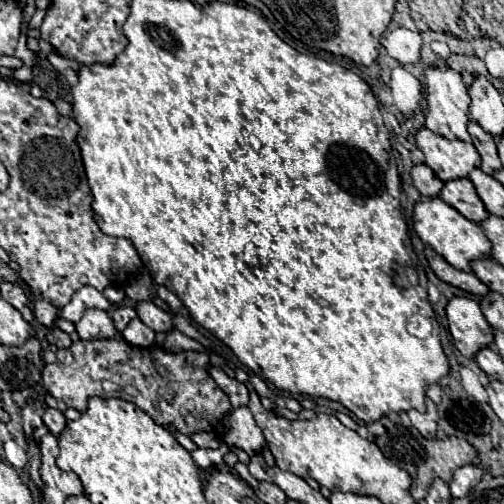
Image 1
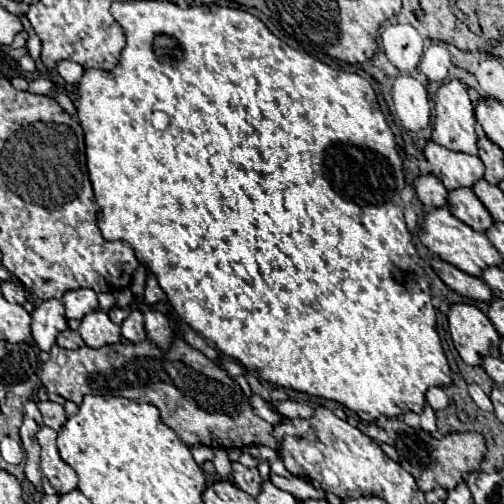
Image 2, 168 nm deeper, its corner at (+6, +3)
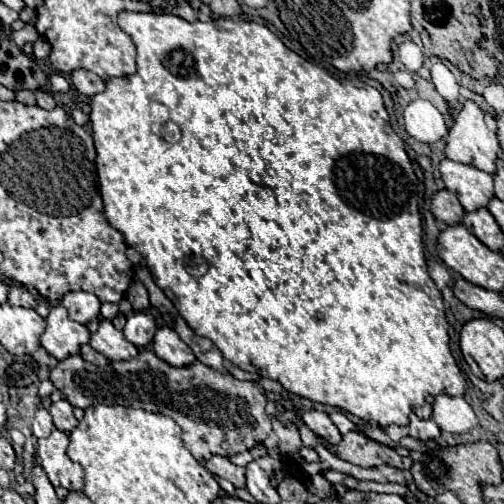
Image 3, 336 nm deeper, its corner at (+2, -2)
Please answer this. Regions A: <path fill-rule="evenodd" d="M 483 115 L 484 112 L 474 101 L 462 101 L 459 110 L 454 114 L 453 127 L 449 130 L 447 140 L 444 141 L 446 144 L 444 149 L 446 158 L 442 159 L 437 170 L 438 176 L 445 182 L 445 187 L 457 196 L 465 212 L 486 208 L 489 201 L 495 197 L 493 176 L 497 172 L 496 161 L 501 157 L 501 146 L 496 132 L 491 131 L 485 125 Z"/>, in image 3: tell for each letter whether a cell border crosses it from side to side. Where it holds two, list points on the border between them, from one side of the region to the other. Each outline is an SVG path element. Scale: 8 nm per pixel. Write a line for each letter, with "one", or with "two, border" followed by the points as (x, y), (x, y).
A: two, border (446, 158), (471, 164), (492, 176)

